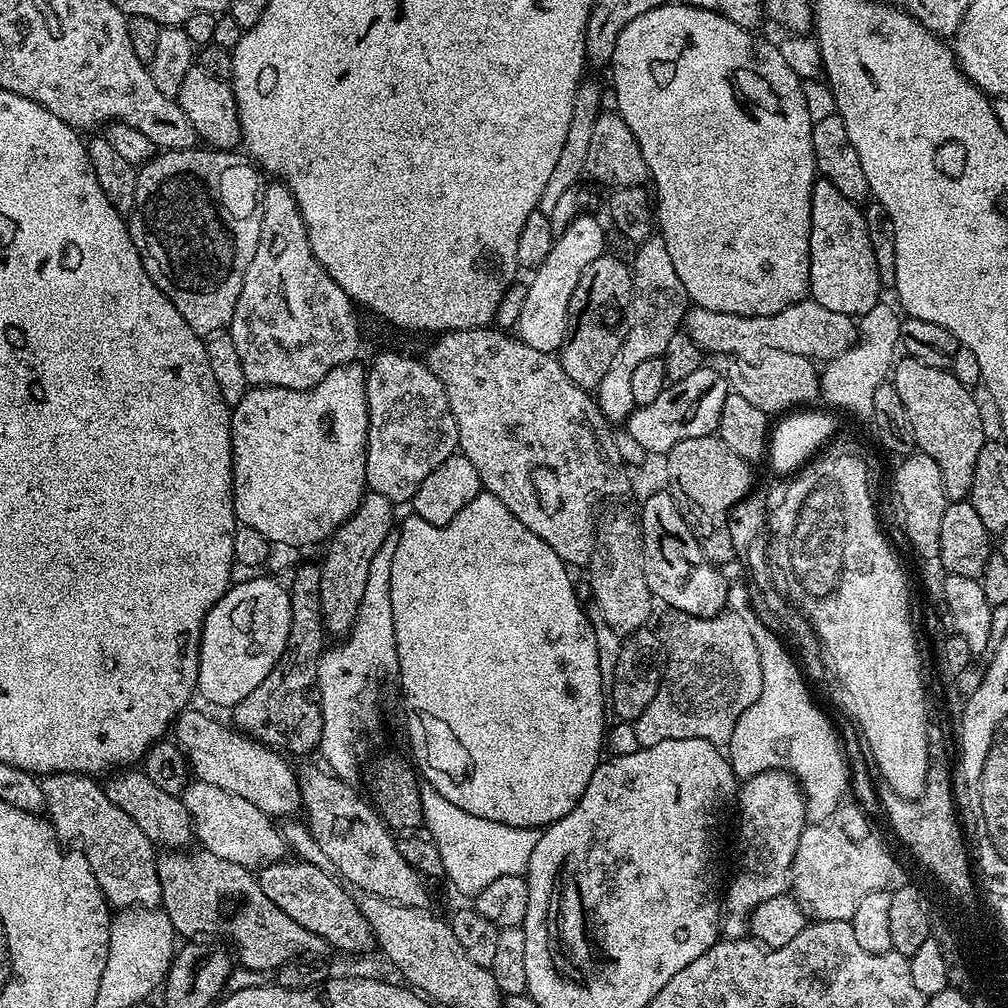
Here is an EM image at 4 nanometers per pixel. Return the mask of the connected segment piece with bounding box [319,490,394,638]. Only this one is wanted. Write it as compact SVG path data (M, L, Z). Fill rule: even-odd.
M365 491L364 497L360 499L358 510L354 510L352 517L327 541L328 549L324 552L324 560L319 561L319 566L320 610L324 620L324 630L329 637L340 638L351 632L354 622L358 618L358 610L362 606L362 594L366 594L366 578L370 578L370 562L374 562L374 554L378 554L380 547L389 543L390 533L394 528L392 511L394 511L392 501L382 498L382 494L377 492Z

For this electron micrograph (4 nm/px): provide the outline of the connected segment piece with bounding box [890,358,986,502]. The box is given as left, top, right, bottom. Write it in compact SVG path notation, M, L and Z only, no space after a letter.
M911 358L900 362L891 373L890 383L898 390L902 406L906 406L916 448L930 454L930 458L938 462L946 498L950 502L968 500L974 482L974 466L978 463L978 454L986 439L984 420L972 397L973 389L962 386L962 382L958 382L949 369L926 366L926 362Z

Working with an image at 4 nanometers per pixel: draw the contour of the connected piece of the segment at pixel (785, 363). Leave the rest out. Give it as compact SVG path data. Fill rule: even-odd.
M766 350L758 358L748 358L743 362L732 362L726 371L726 379L731 391L742 394L758 410L769 414L787 414L793 410L811 405L811 400L819 401L820 372L811 359L802 354L786 354L786 350Z

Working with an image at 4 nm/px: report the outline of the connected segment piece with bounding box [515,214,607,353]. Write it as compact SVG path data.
M581 214L575 217L564 233L557 237L554 246L550 250L549 257L542 262L542 266L533 271L531 275L533 278L527 283L526 299L522 305L515 329L517 337L536 350L555 353L563 344L568 330L568 306L574 288L578 284L578 279L580 279L583 270L590 262L594 262L595 258L602 256L607 251L606 234L603 226L594 217L588 215Z

